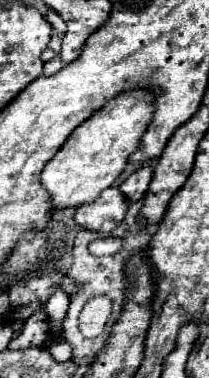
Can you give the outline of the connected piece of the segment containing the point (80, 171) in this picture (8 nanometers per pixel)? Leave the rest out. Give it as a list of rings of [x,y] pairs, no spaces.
[[[132,90],[110,100],[104,108],[80,124],[58,154],[44,166],[40,176],[42,186],[50,194],[52,210],[78,208],[94,202],[102,190],[112,186],[112,182],[122,174],[128,156],[140,146],[140,138],[152,118],[152,110],[152,96],[144,94],[144,90]]]

